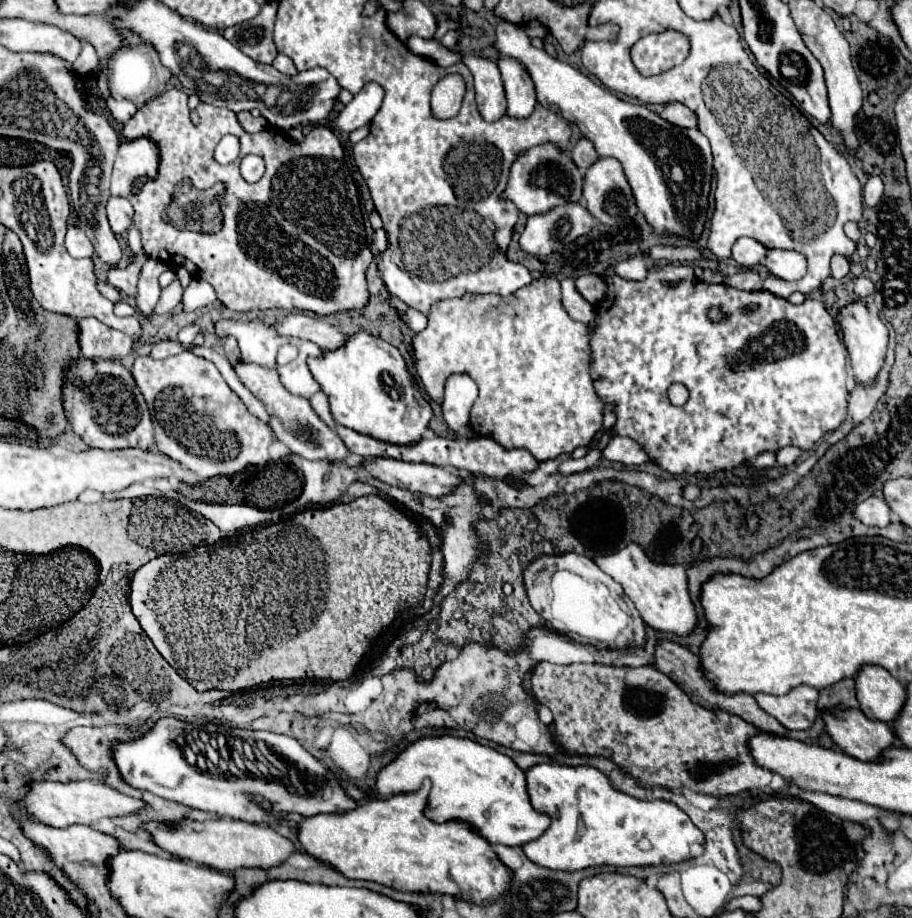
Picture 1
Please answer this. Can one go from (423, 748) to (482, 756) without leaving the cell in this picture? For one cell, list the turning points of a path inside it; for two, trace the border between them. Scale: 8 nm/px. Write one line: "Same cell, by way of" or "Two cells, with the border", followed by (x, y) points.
Same cell, by way of (453, 751)

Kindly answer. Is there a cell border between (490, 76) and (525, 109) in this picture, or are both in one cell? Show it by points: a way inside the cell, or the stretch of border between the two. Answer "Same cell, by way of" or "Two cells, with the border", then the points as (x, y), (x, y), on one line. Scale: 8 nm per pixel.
Two cells, with the border (495, 61), (496, 65), (498, 66), (498, 69), (500, 70), (501, 78), (505, 87), (506, 99), (508, 102), (507, 114)

